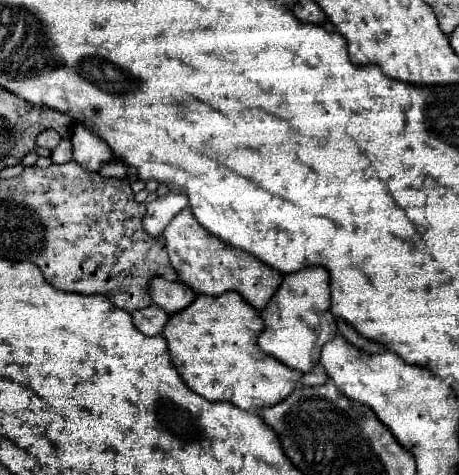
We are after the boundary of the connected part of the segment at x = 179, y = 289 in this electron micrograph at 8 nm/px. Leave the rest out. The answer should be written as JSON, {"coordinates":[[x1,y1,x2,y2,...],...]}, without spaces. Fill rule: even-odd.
{"coordinates":[[162,277,152,279,150,295,152,295,152,301,164,311,168,311,170,315,178,313,180,309,186,309,196,299,196,293,188,285,172,283]]}

